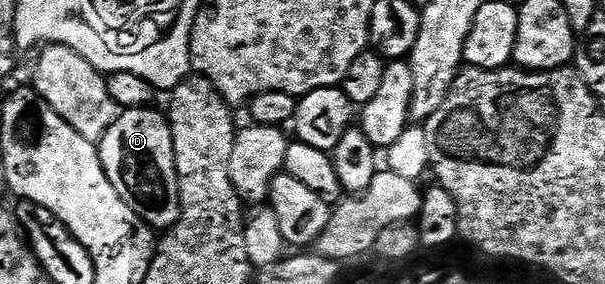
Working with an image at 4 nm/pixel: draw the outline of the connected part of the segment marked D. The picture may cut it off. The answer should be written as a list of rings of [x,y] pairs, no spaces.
[[[150,106],[123,109],[110,125],[110,131],[97,143],[102,162],[112,188],[129,206],[137,208],[147,226],[162,232],[178,222],[182,213],[182,193],[178,187],[178,169],[174,159],[174,137],[165,113]]]

